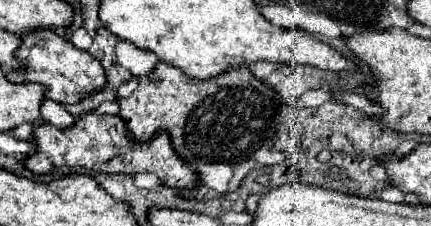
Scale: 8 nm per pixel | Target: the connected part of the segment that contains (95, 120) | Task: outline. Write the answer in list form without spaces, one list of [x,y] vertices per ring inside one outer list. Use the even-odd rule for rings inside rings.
[[[85,114],[69,130],[57,130],[51,124],[41,124],[35,128],[33,136],[37,142],[37,150],[25,160],[25,166],[33,174],[51,174],[55,168],[79,166],[79,168],[101,172],[101,174],[153,172],[171,188],[193,190],[199,186],[197,172],[185,160],[181,160],[175,152],[171,154],[171,144],[167,136],[157,136],[151,142],[139,144],[129,130],[125,132],[125,122],[121,120],[121,116]]]

